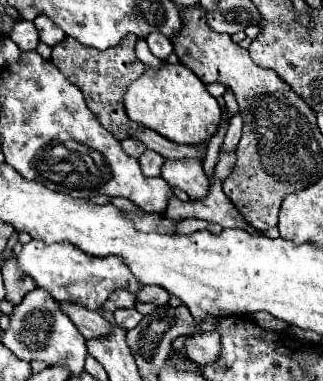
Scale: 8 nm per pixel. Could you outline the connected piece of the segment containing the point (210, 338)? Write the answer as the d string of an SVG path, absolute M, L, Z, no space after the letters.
M216 331L194 333L184 343L184 353L200 365L212 363L218 357L218 351L220 351L220 337Z

